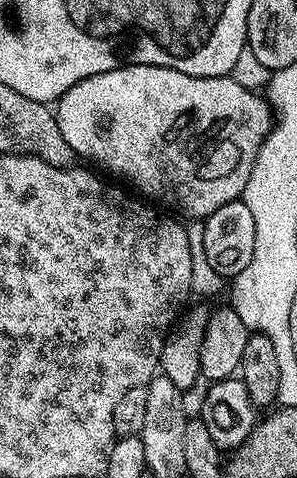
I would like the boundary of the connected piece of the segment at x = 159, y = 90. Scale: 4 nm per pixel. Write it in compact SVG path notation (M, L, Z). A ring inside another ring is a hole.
M124 64L120 68L113 68L104 74L92 74L80 82L72 85L68 91L56 101L56 115L60 134L64 134L64 142L72 146L75 157L82 156L91 165L103 164L114 176L127 180L131 189L139 188L143 197L151 196L154 200L163 200L174 208L179 208L186 218L205 218L213 216L216 210L220 210L228 202L241 197L244 186L248 182L248 174L252 174L252 166L256 162L256 154L264 142L264 138L270 133L272 127L272 109L265 99L252 89L245 89L235 82L231 75L228 76L193 76L184 74L175 68L164 66L152 66L151 64Z

